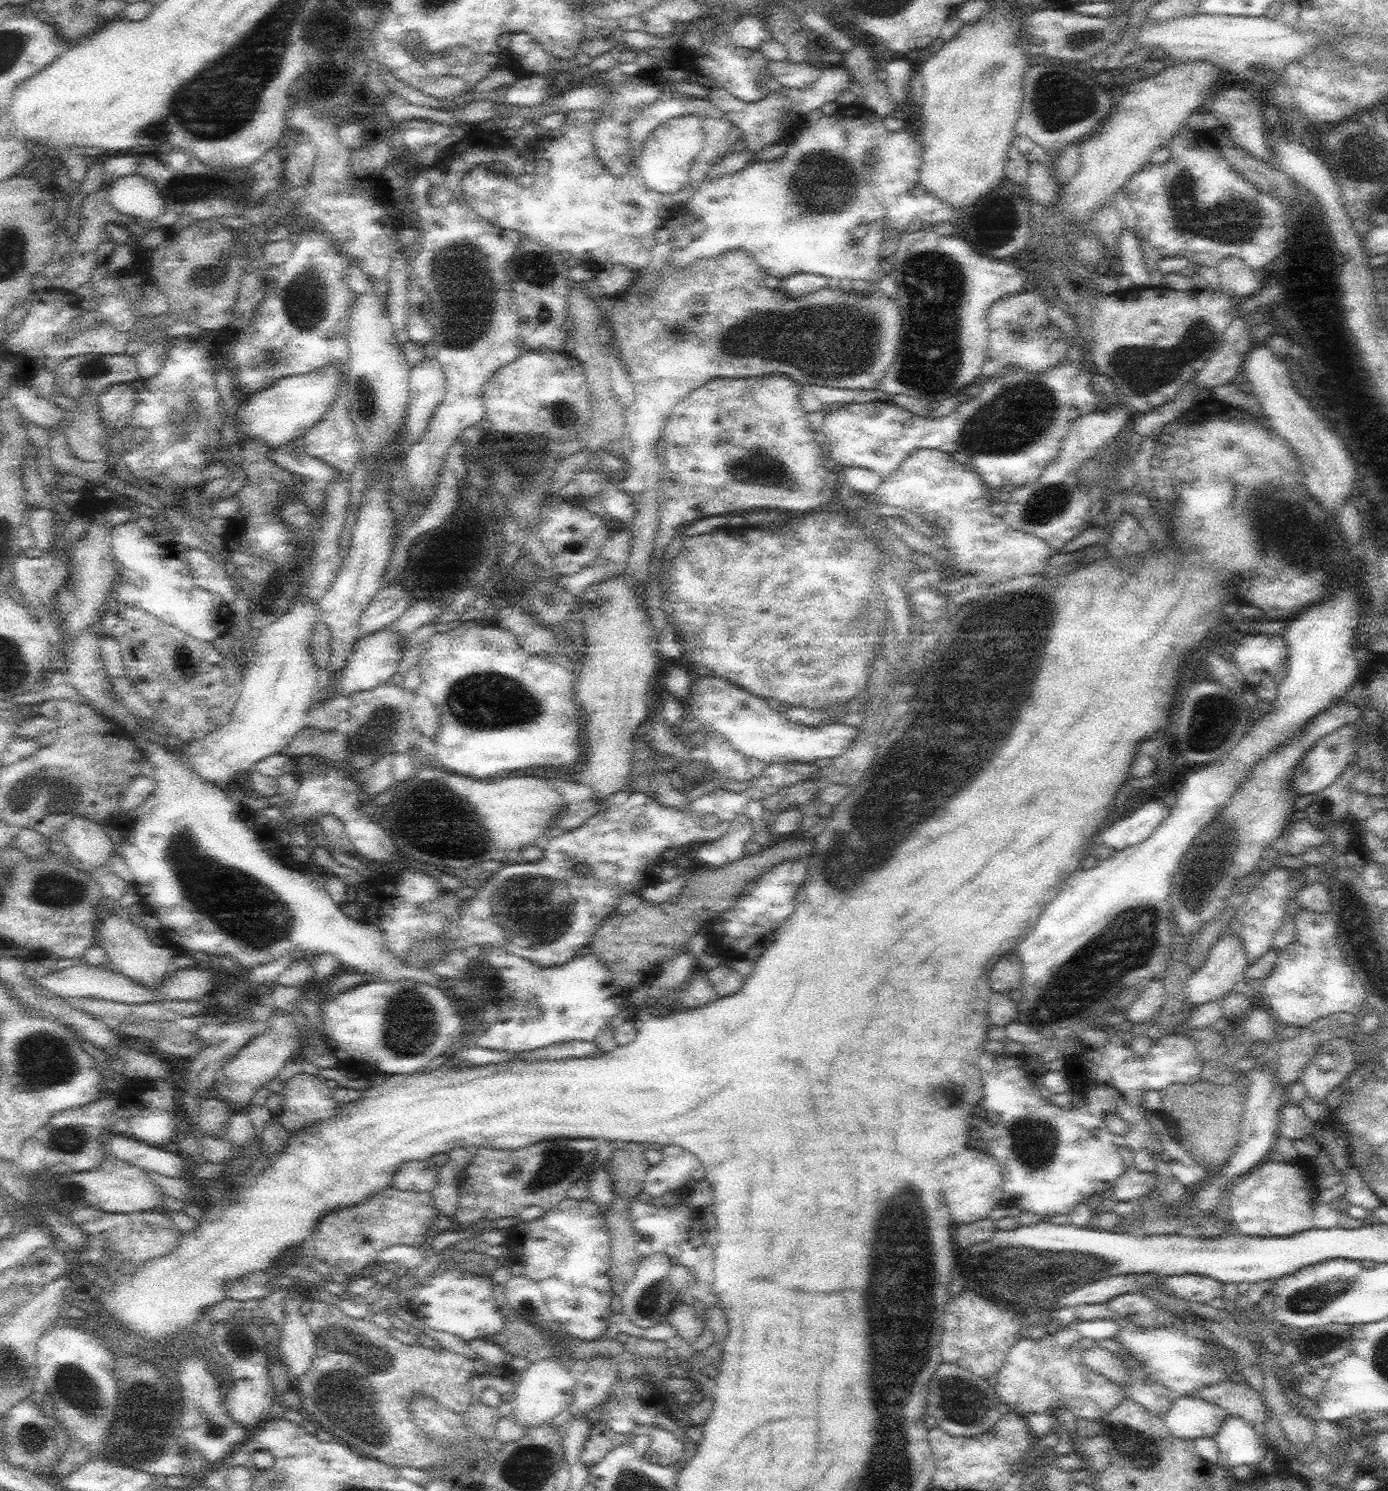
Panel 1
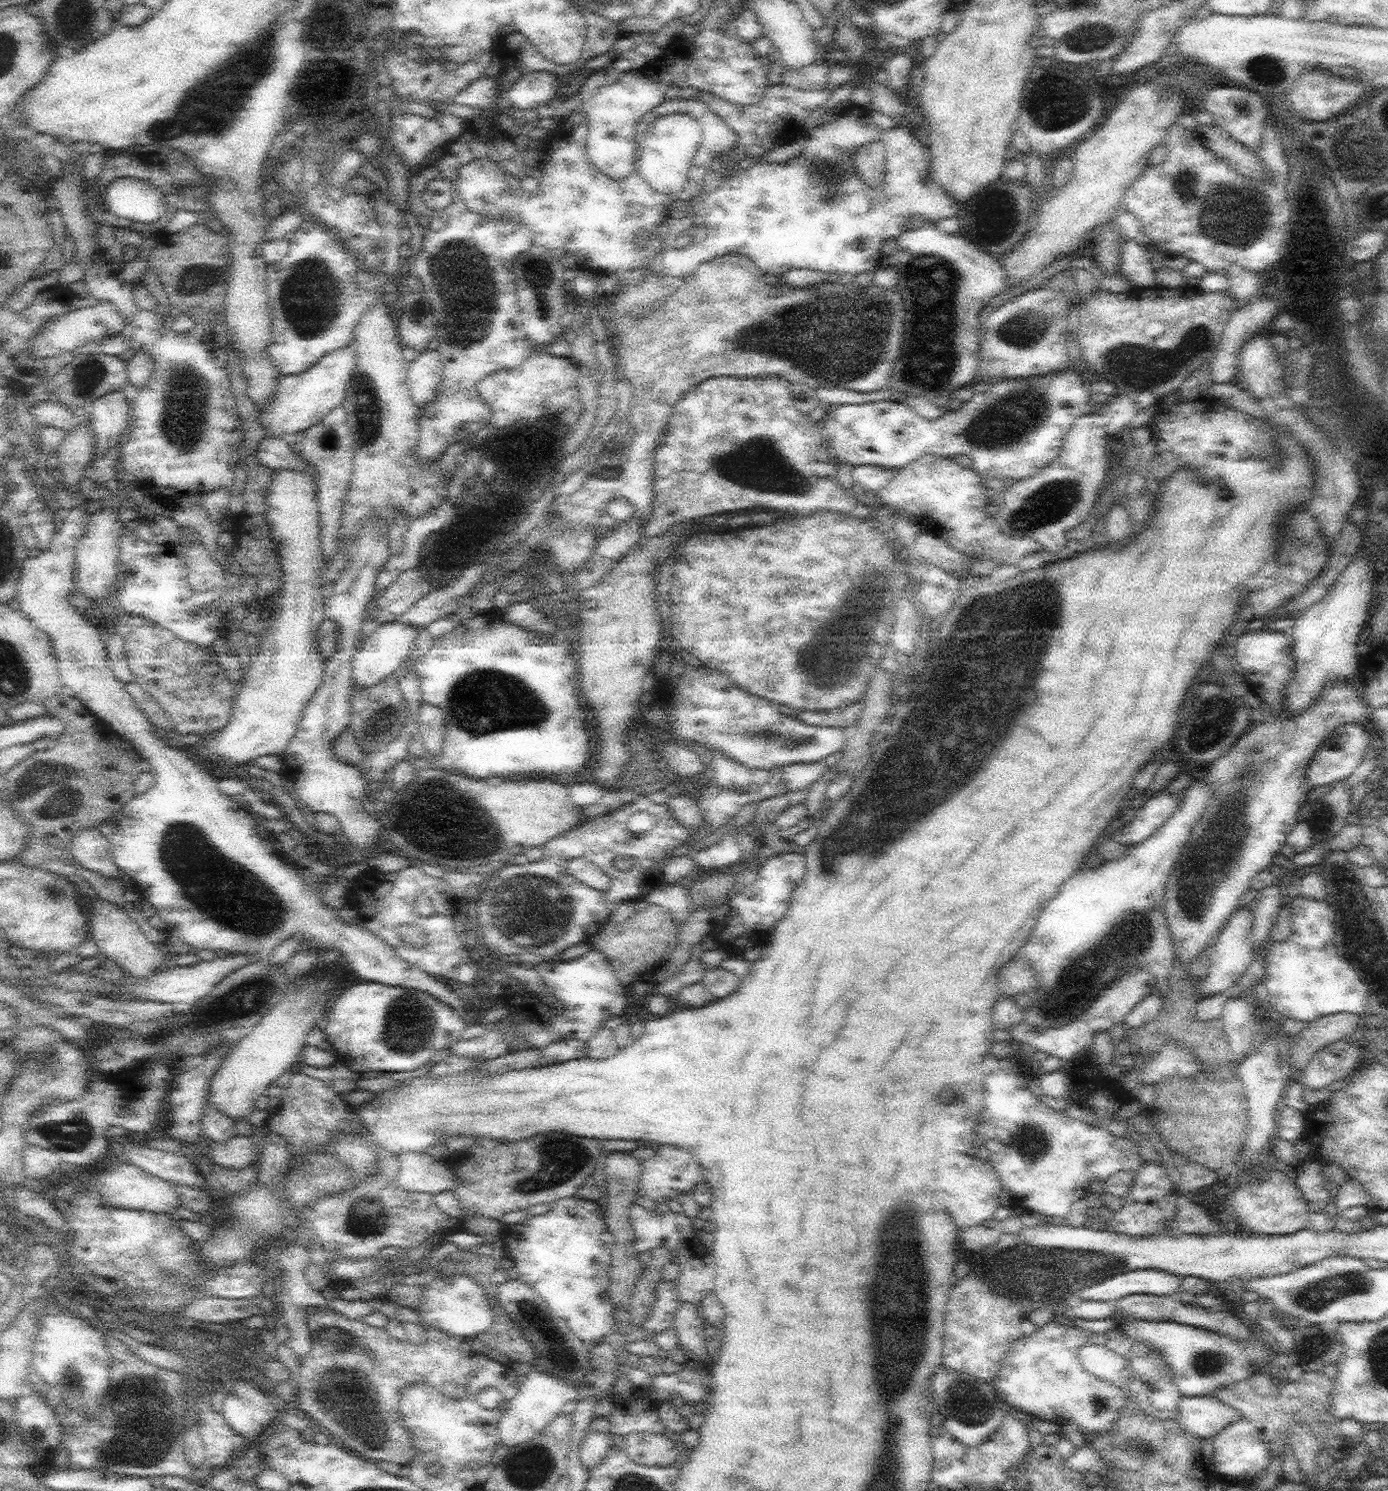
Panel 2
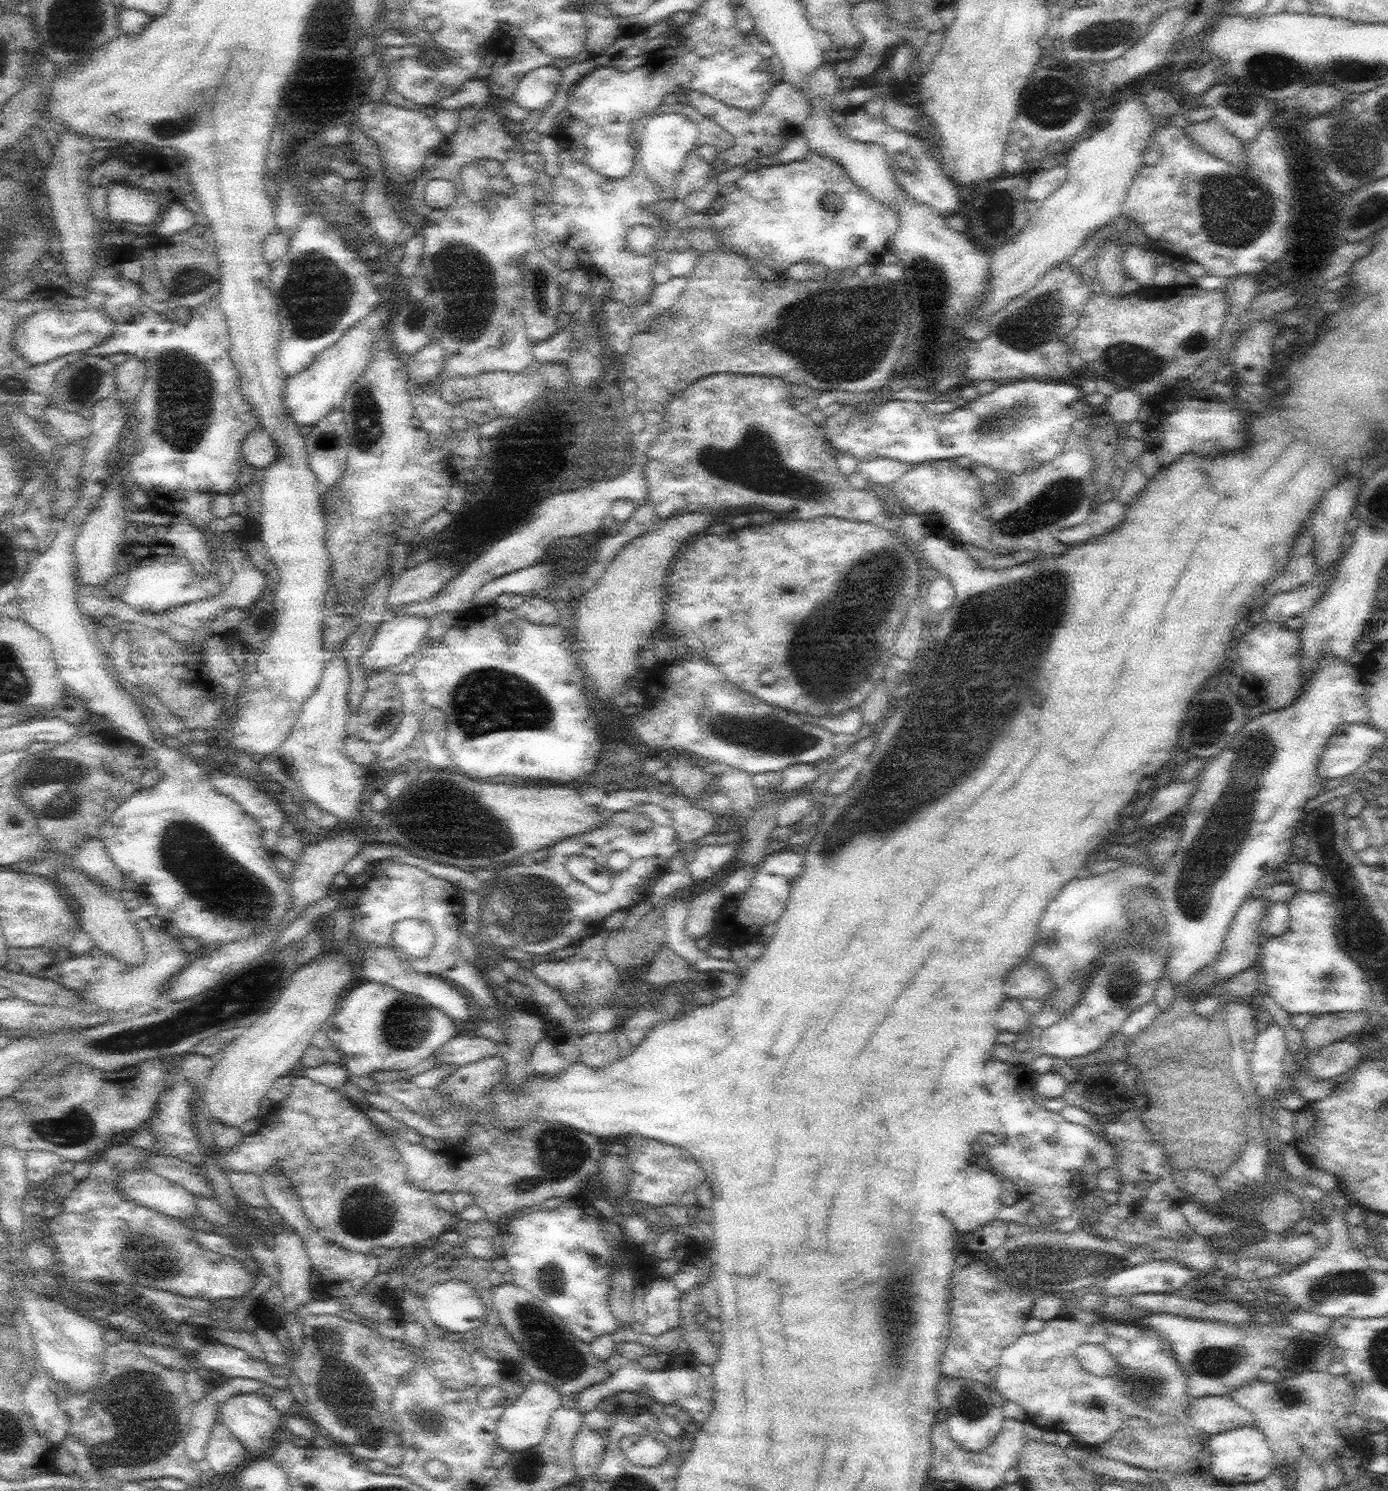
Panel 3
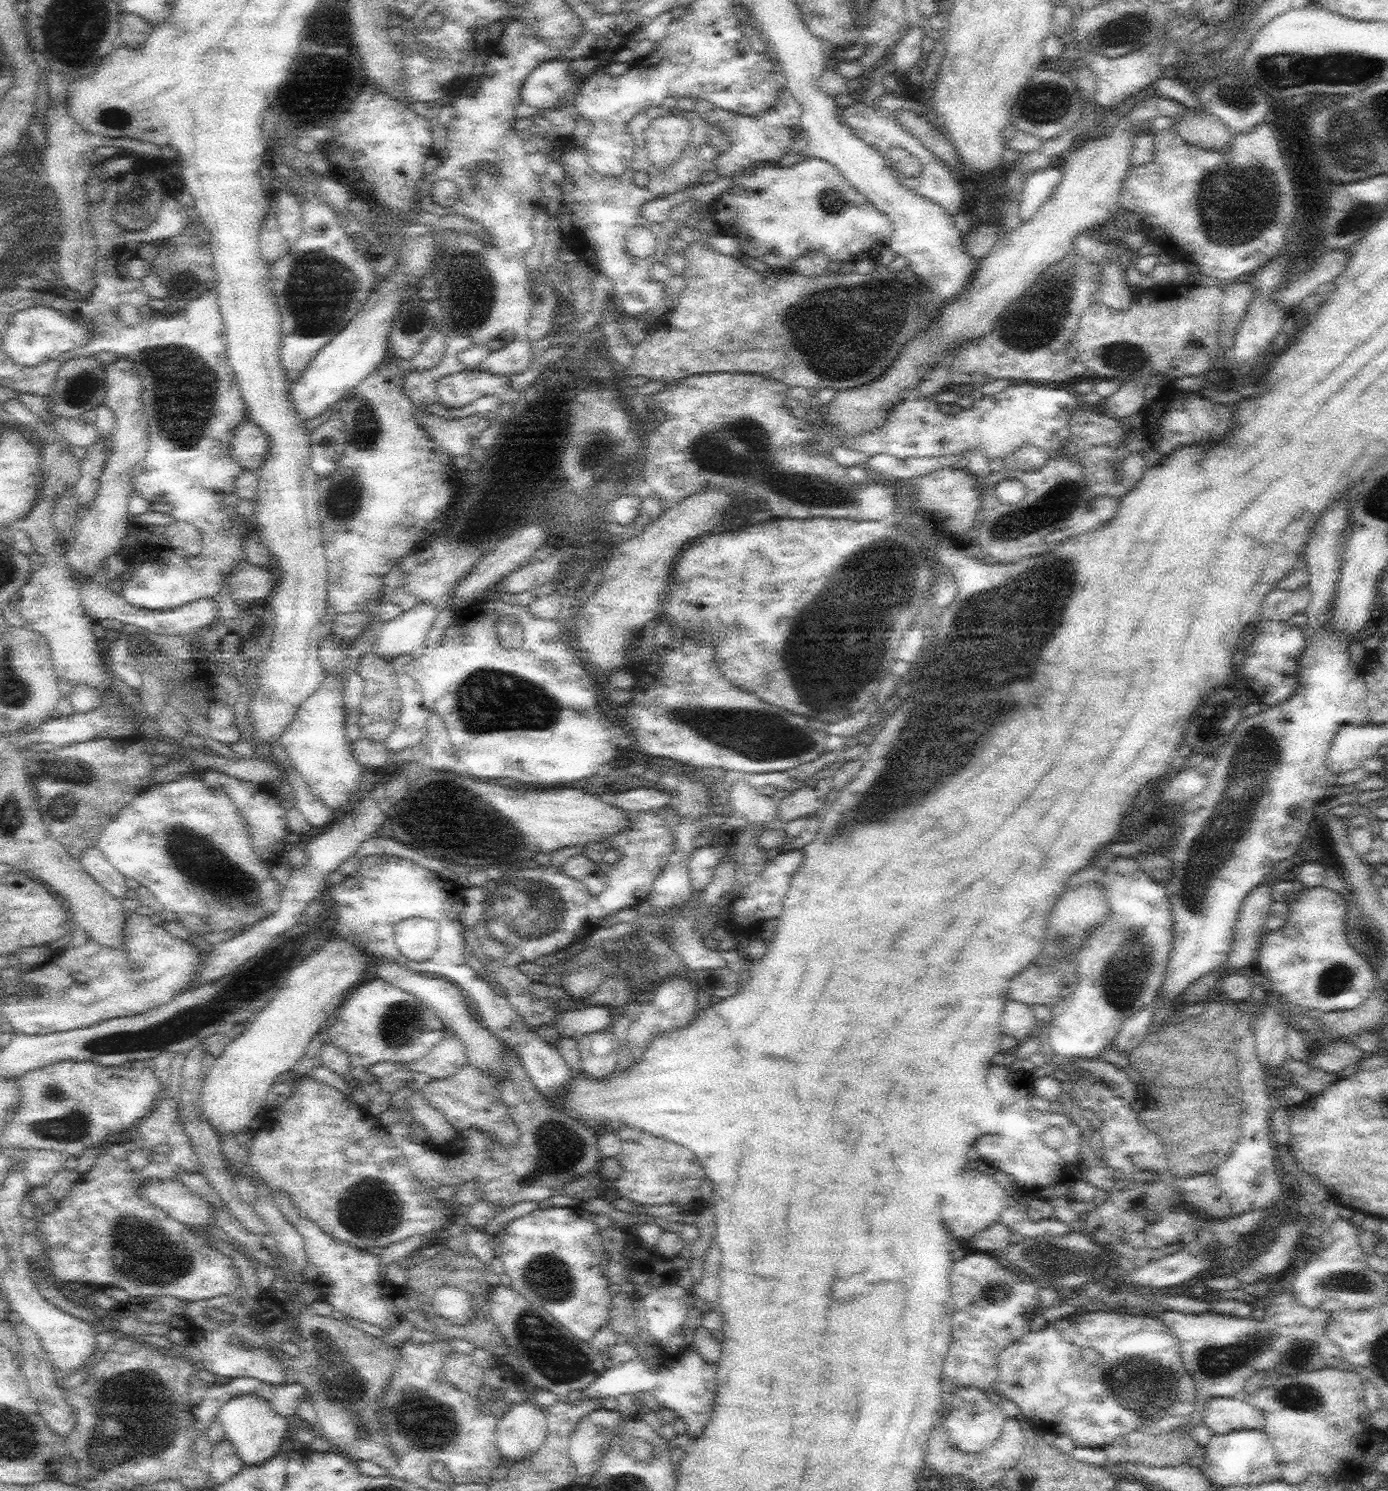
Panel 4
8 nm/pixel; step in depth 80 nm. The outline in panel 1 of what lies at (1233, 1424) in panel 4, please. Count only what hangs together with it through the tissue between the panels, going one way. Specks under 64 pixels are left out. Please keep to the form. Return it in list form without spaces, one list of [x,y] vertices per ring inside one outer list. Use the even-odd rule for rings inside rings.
[[[1194,1394],[1174,1399],[1162,1422],[1176,1439],[1196,1441],[1198,1438],[1215,1438],[1230,1416],[1234,1415],[1225,1408]]]

